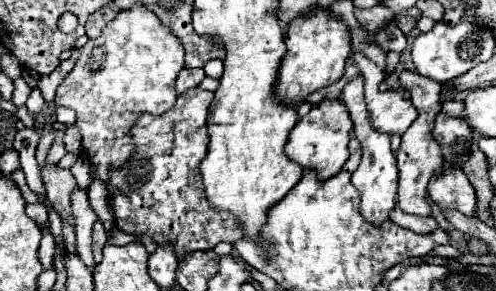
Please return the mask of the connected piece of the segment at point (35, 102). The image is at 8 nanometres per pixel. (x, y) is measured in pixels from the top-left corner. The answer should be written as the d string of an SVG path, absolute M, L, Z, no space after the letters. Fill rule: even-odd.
M32 88L32 94L28 96L26 100L26 106L30 112L36 112L36 114L42 114L46 110L46 102L42 98L42 92L38 88Z

